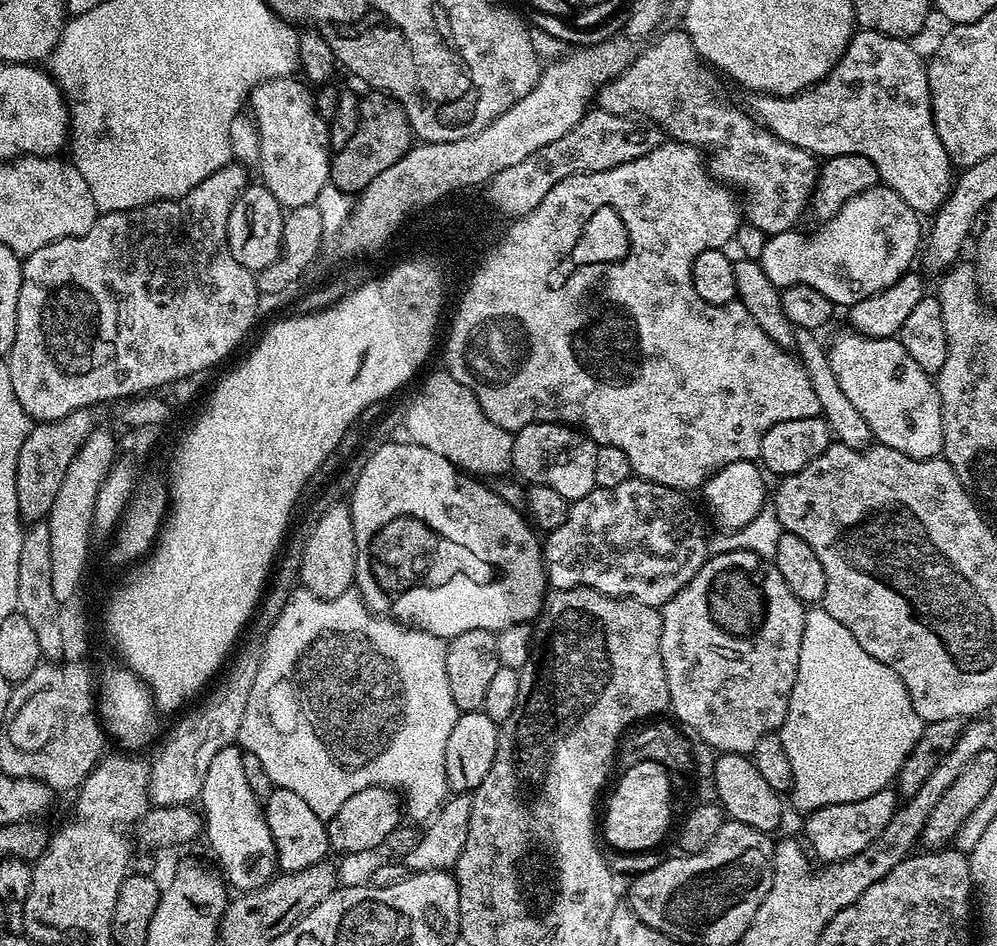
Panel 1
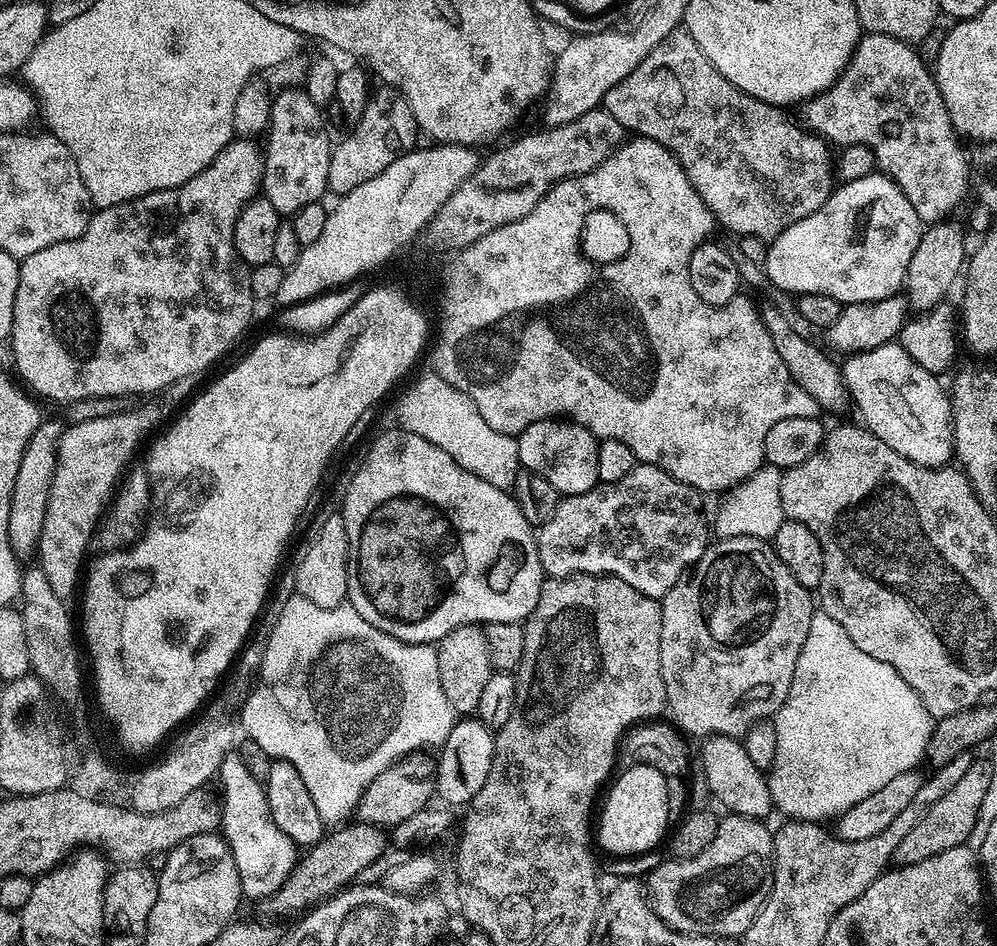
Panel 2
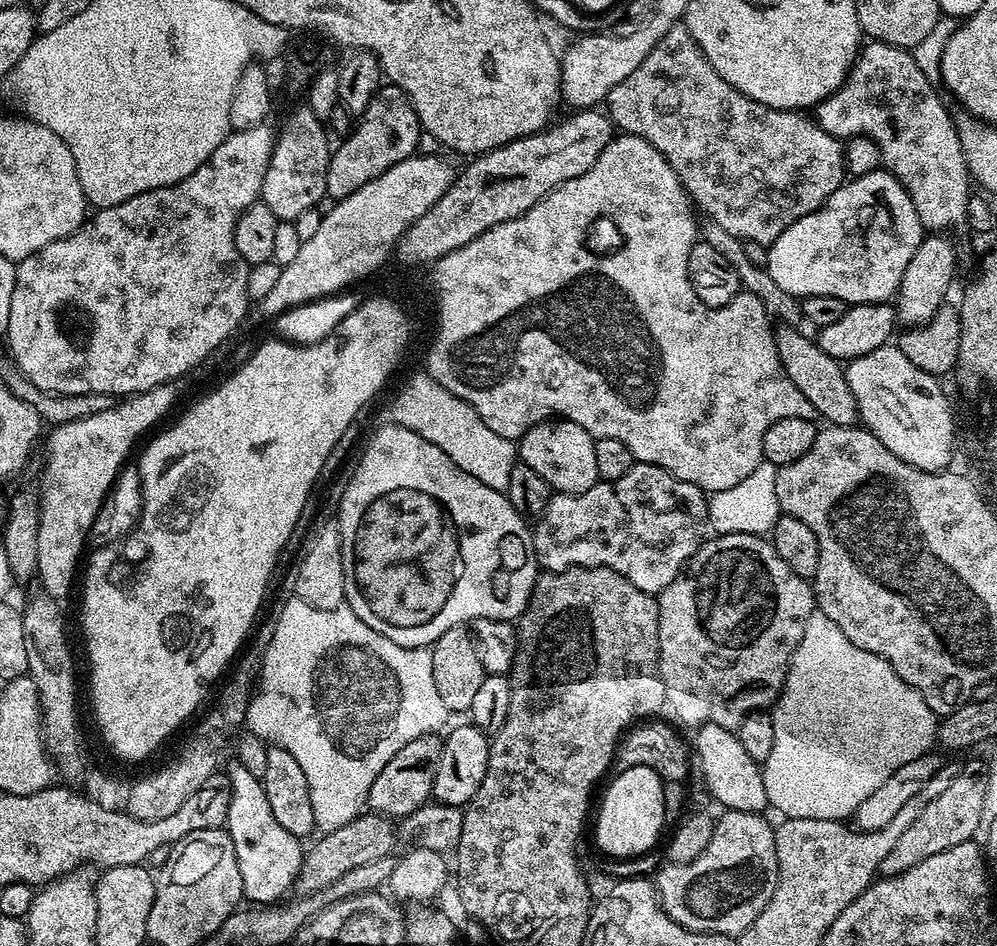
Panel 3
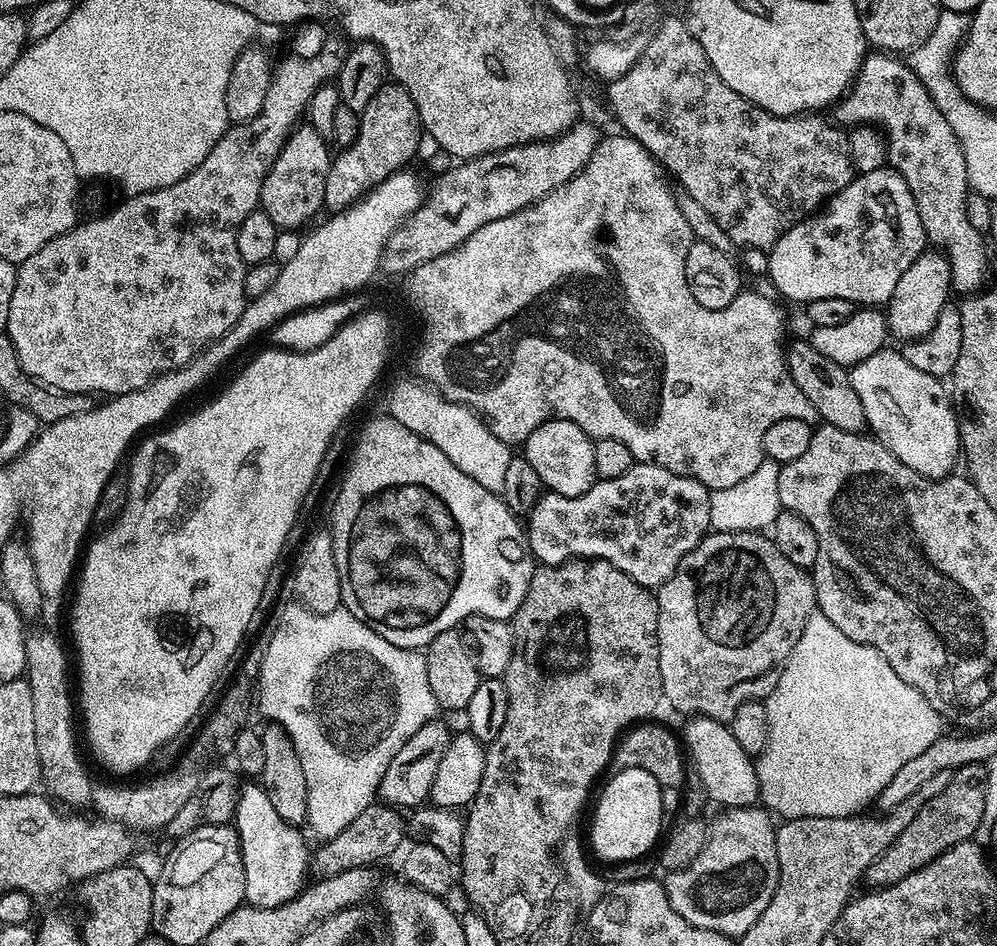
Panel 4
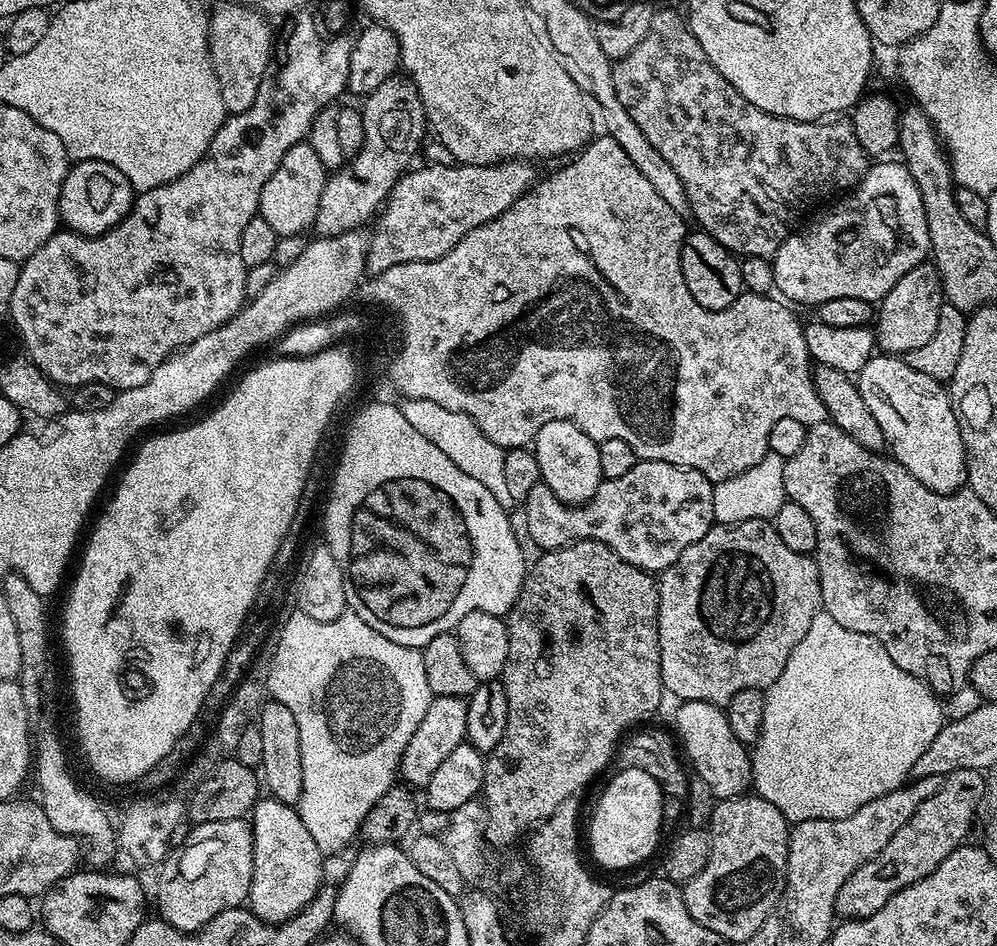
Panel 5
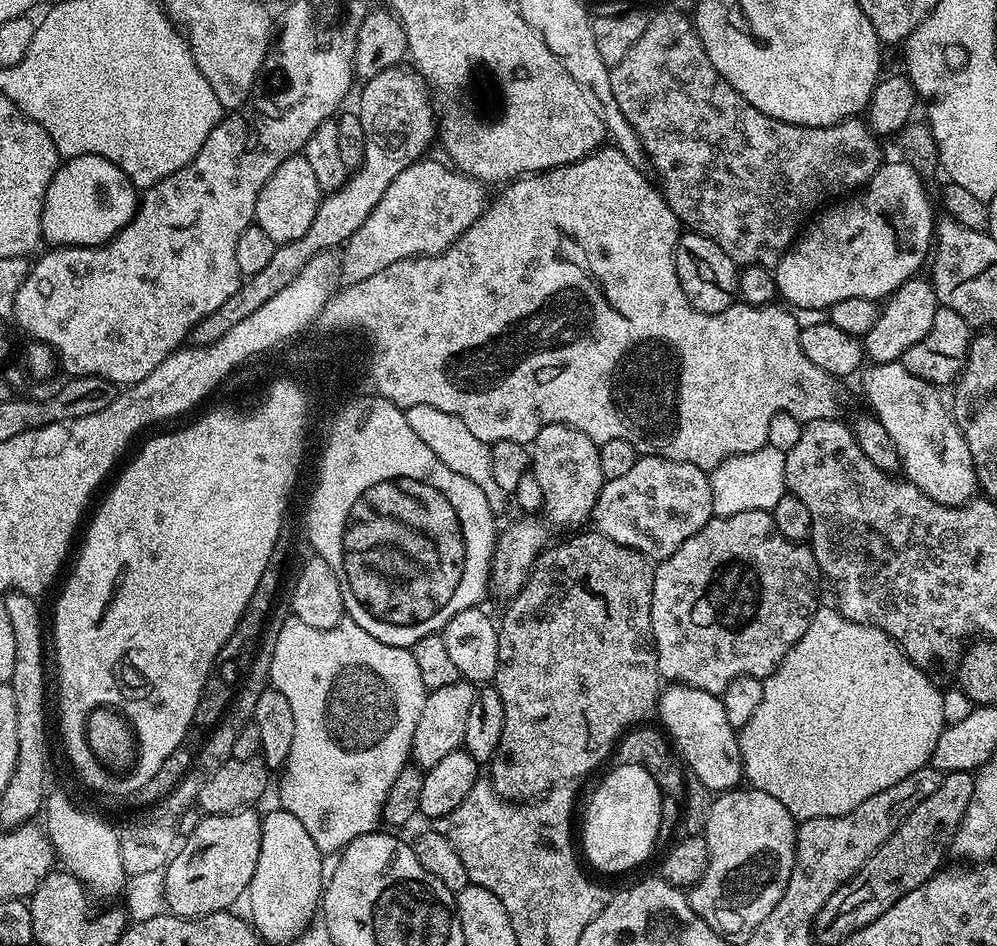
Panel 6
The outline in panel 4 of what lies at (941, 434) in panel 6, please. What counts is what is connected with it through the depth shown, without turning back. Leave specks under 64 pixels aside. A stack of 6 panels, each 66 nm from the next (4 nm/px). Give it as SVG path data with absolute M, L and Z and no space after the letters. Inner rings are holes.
M881 350L870 354L866 362L855 364L850 369L854 391L862 398L862 410L866 410L868 428L871 435L886 446L898 458L898 462L906 462L910 470L922 474L927 480L943 480L957 471L958 461L962 456L960 447L960 424L956 420L956 410L952 407L952 398L947 387L944 388L939 379L923 370L917 370L906 362L903 351L888 352Z

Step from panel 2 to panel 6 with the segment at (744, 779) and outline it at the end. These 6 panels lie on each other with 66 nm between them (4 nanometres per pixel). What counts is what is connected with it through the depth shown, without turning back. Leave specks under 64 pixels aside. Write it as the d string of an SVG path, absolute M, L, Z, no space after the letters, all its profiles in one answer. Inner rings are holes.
M669 683L658 697L659 716L664 723L663 731L674 741L679 759L691 775L698 777L708 787L709 792L731 792L744 780L738 732L730 726L724 701L719 695L698 690L689 684Z

